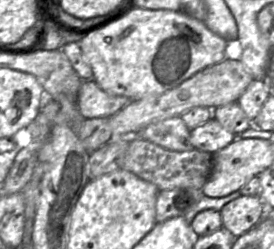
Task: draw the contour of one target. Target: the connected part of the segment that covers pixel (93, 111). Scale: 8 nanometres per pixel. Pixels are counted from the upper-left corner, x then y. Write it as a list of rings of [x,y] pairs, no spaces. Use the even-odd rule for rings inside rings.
[[[93,80],[82,81],[78,95],[78,110],[84,119],[110,117],[130,102],[125,96],[110,95]]]

